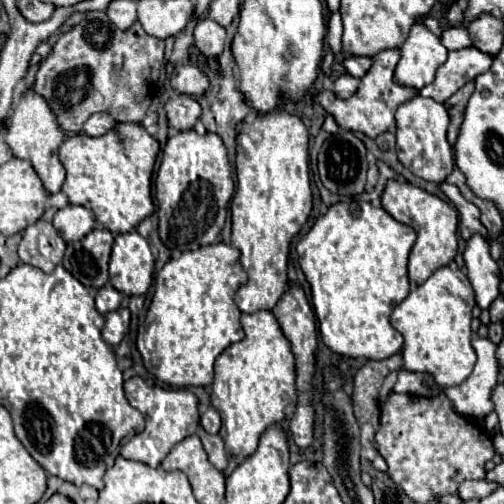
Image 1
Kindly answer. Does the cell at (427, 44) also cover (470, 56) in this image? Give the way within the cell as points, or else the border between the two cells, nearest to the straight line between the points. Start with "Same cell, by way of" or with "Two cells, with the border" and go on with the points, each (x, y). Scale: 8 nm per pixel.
Two cells, with the border (419, 90), (434, 82), (438, 67), (447, 59), (448, 50)

